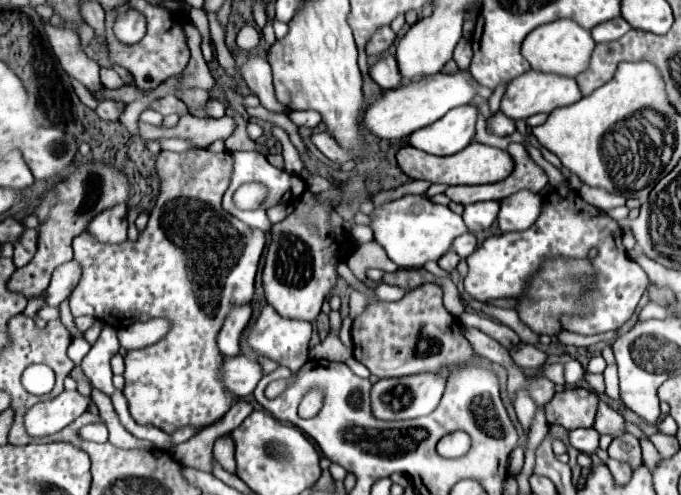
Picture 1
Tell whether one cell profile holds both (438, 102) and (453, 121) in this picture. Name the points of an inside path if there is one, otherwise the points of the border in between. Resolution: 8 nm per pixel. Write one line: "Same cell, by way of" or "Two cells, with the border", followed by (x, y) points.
Two cells, with the border (409, 136), (420, 130), (420, 128), (425, 128), (441, 120), (442, 116), (445, 116), (450, 110), (458, 106), (474, 103)

